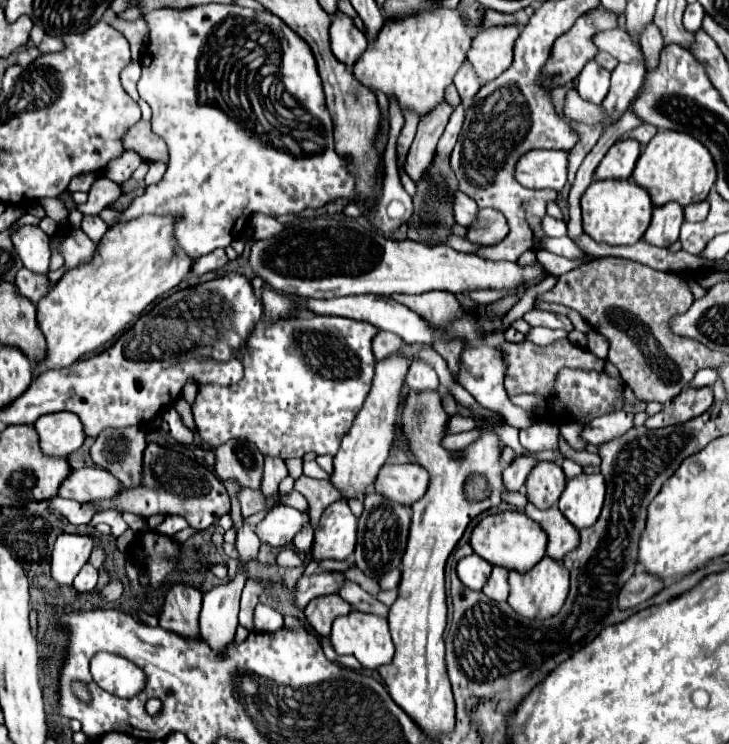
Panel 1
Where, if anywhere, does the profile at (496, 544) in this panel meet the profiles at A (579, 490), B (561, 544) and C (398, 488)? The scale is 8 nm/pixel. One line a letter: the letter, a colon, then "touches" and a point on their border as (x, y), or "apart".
A: apart
B: touches (541, 528)
C: apart

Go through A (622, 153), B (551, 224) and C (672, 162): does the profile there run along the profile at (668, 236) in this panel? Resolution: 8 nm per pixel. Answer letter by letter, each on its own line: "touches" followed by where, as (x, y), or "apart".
A: apart
B: apart
C: touches (669, 202)

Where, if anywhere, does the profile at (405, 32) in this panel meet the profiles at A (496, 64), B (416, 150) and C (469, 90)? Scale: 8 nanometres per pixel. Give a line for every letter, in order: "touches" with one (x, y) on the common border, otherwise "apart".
A: touches (469, 47)
B: touches (433, 110)
C: touches (458, 71)

